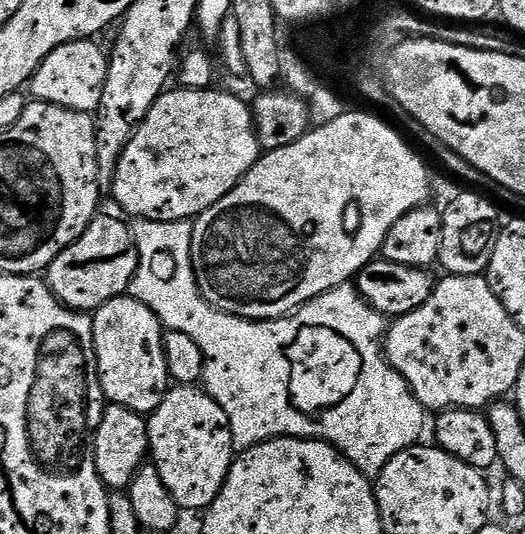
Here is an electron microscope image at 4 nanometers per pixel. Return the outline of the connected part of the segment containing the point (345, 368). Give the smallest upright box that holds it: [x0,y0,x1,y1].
[130,219,426,479]

